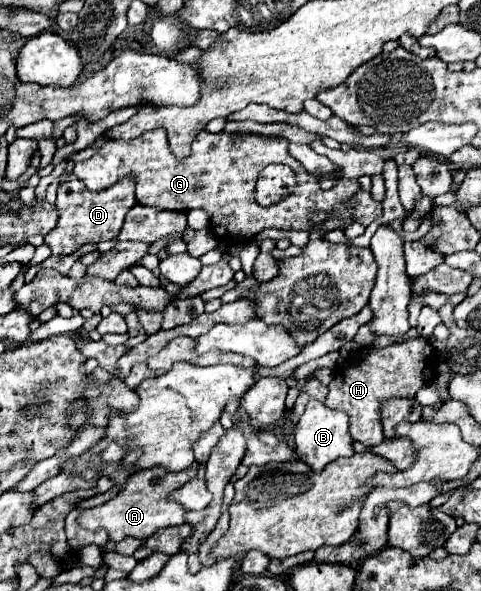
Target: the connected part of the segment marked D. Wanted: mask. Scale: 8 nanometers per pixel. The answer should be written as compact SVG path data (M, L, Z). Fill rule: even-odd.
M69 175L65 183L61 183L57 191L57 211L59 223L57 227L45 235L45 243L51 247L53 255L71 255L85 243L101 243L119 235L123 219L127 211L135 205L135 179L131 175L119 179L109 189L91 193L87 187L75 177Z

